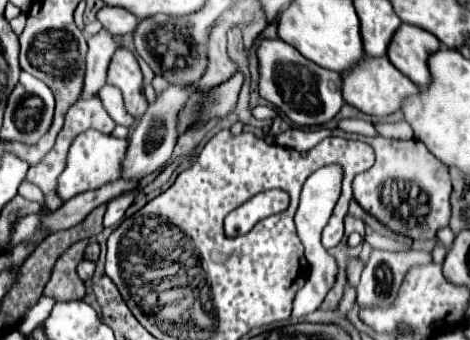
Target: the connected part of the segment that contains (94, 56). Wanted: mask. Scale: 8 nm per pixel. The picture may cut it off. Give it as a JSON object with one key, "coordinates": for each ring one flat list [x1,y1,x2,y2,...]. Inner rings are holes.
{"coordinates":[[100,29,96,35,88,37,88,55,86,55,86,79,82,97,94,97,106,83,106,69,118,43,114,35,106,29]]}

